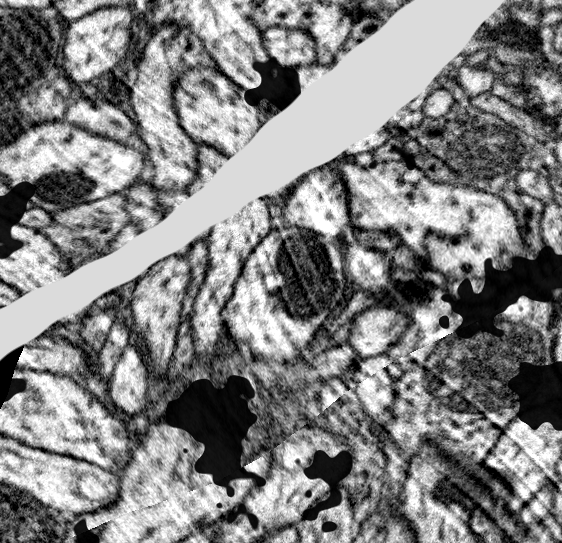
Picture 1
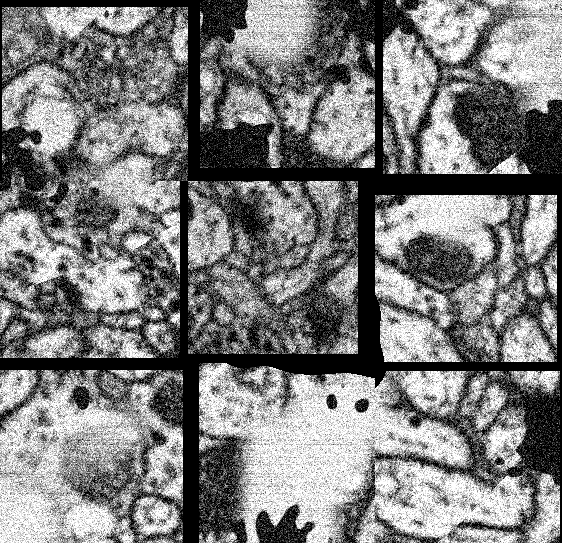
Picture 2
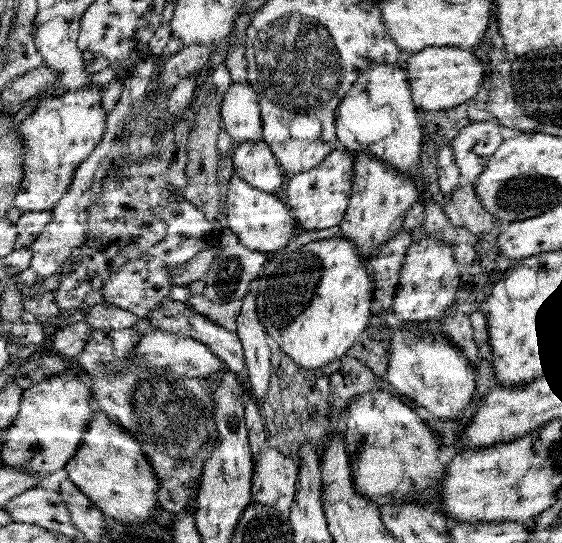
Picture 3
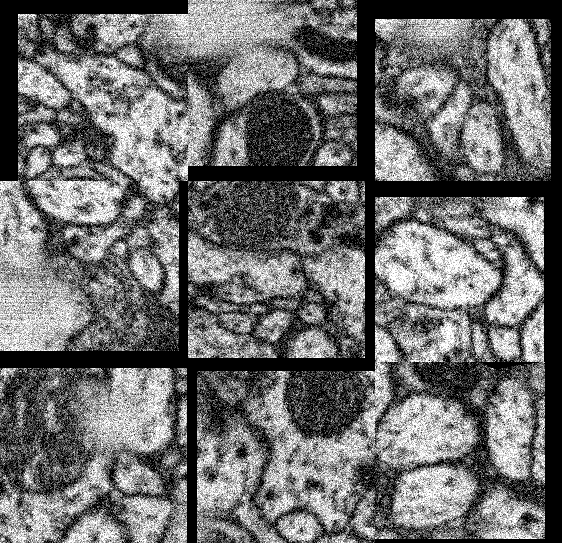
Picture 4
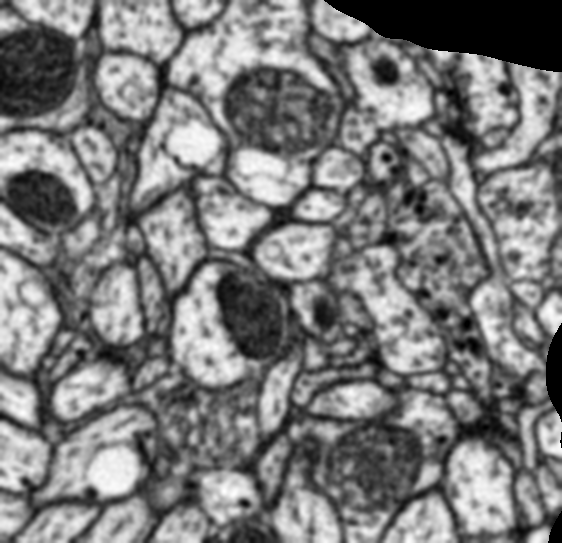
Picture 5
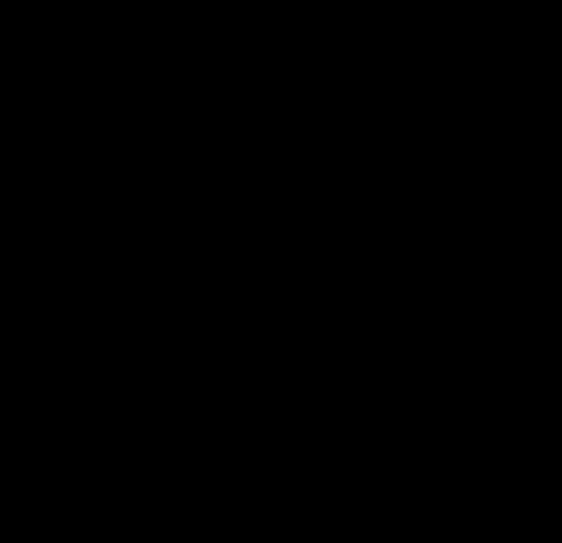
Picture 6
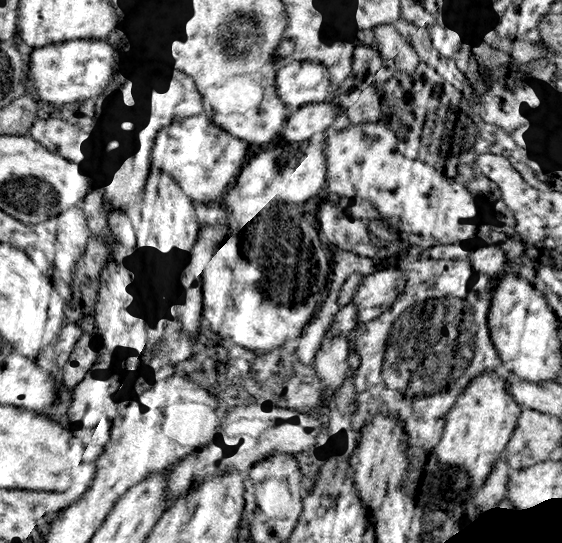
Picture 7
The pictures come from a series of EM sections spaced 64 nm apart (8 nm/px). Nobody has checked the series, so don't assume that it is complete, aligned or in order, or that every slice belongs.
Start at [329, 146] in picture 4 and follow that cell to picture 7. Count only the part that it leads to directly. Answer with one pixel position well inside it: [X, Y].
[376, 294]

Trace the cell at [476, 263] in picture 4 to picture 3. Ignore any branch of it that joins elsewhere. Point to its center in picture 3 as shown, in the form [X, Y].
[527, 175]

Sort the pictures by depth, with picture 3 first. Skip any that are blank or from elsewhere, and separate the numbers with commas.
3, 5, 2, 7, 1, 4

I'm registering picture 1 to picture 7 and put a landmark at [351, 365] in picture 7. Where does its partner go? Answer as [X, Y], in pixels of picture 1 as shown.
[393, 379]

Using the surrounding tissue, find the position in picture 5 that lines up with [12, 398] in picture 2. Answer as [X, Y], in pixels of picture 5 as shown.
[193, 23]

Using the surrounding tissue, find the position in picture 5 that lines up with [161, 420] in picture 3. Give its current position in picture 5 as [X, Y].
[386, 470]

